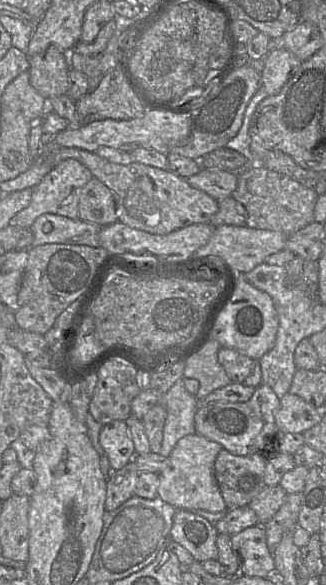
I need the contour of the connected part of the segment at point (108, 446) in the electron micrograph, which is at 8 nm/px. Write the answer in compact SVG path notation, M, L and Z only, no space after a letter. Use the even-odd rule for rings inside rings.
M115 420L103 425L99 433L99 443L114 471L124 467L136 455L125 421Z

